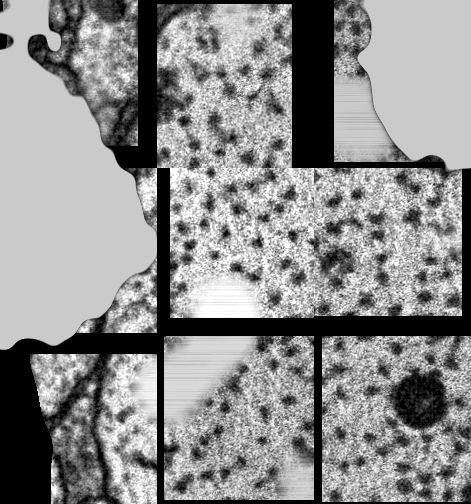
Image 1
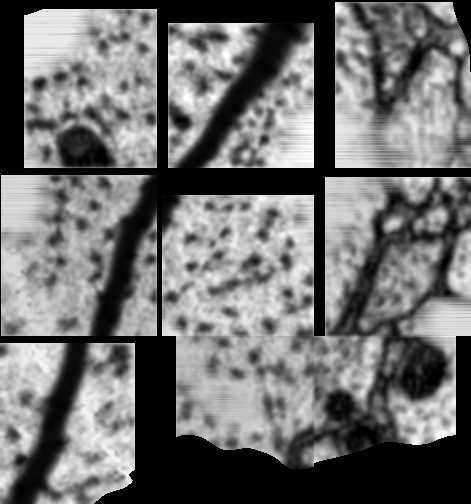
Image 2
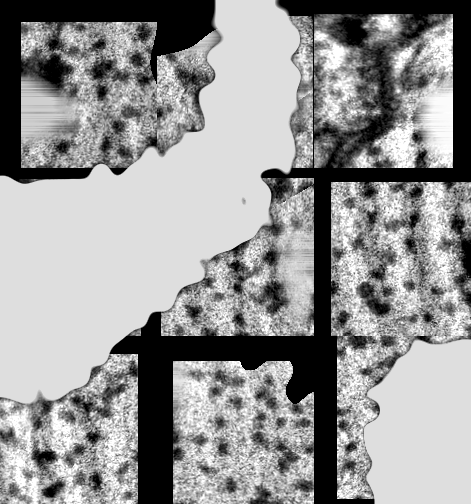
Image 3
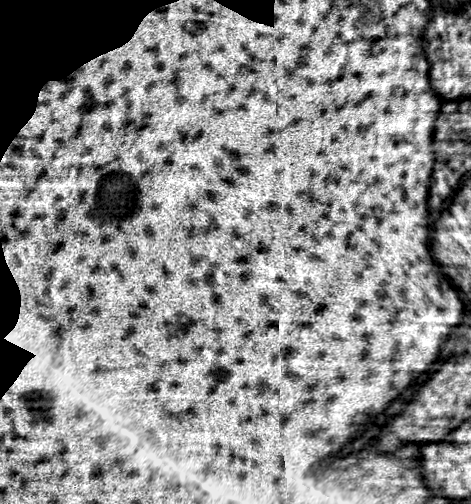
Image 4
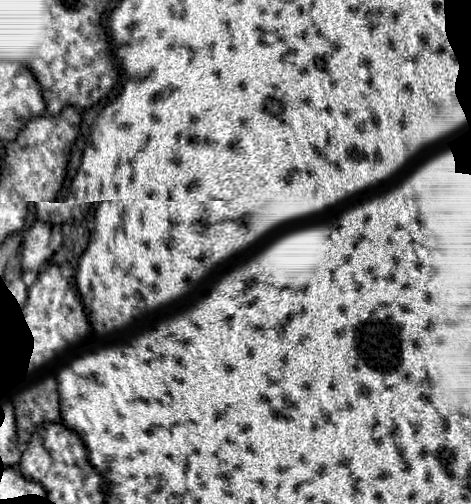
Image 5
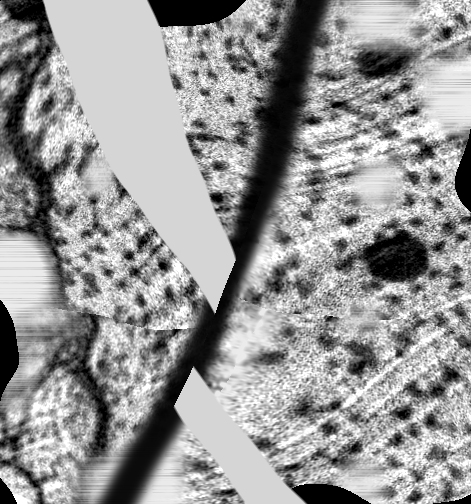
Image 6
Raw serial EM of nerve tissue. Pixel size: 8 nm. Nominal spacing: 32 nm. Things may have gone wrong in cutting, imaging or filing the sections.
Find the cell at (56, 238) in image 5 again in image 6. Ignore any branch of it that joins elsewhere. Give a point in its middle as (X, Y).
(39, 355)

